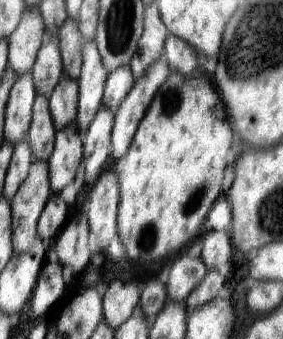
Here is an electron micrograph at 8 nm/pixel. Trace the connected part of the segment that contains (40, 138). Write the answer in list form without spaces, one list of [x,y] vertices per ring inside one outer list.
[[[38,96],[34,106],[34,121],[29,133],[35,162],[49,162],[56,149],[58,128],[53,118],[51,101]]]

